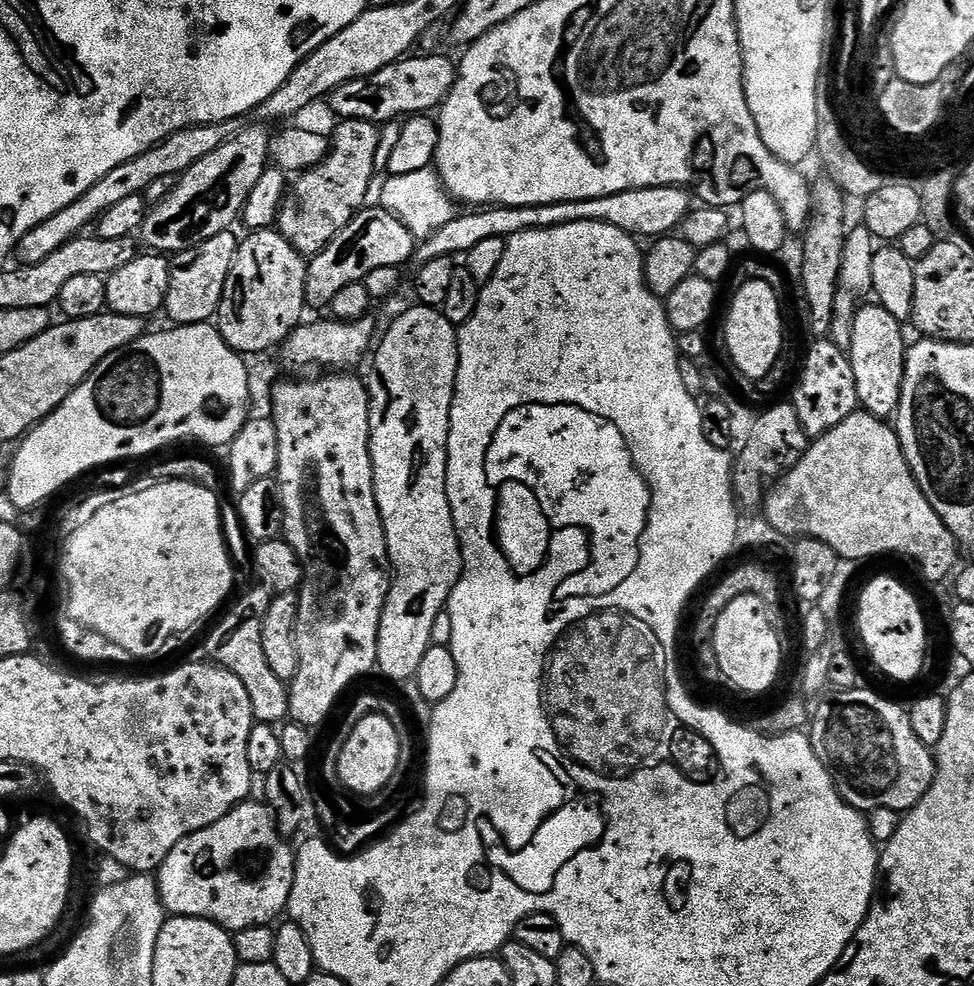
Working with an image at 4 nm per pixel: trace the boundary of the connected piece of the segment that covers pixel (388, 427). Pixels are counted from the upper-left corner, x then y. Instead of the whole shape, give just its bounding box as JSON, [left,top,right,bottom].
[366,307,464,681]

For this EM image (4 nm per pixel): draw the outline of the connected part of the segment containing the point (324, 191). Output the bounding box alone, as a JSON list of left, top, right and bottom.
[275,120,381,258]

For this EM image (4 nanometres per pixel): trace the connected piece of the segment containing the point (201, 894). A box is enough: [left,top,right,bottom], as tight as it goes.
[158,802,296,932]

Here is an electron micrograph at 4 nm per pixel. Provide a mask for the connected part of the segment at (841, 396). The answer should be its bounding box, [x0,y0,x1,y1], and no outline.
[790,338,860,438]

